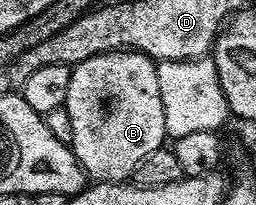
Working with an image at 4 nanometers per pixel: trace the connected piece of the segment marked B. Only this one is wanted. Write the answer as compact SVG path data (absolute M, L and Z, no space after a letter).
M112 49L74 64L65 104L72 129L70 147L96 182L128 180L144 157L167 139L157 63L134 49Z

